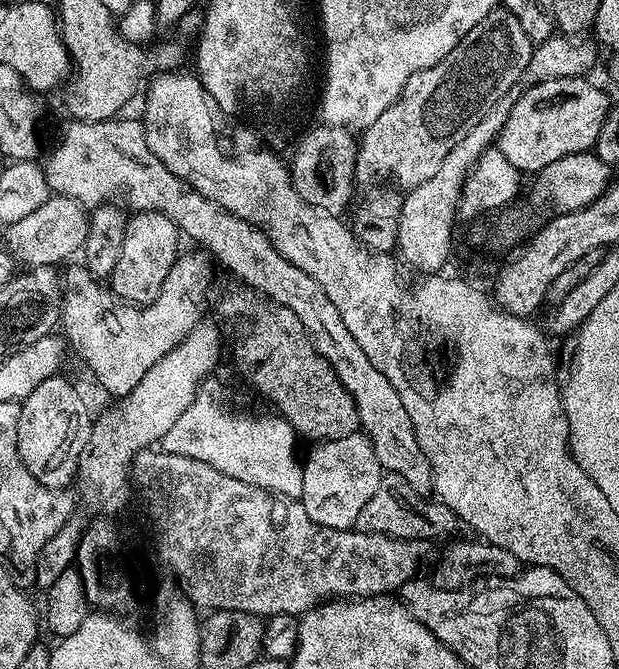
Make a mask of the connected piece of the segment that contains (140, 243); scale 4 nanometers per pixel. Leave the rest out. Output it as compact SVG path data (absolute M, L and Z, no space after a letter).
M132 212L127 217L121 253L110 277L110 287L121 301L137 306L158 298L166 274L174 266L182 233L176 223L161 212Z

